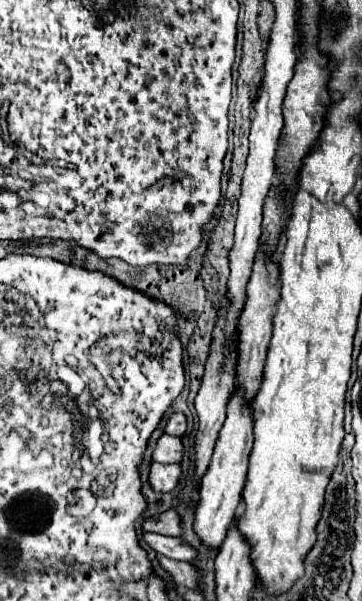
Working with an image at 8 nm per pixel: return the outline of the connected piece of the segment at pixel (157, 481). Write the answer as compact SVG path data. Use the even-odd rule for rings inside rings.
M152 463L150 467L150 485L154 491L170 493L178 487L182 477L182 467L180 465L162 465L162 463Z

